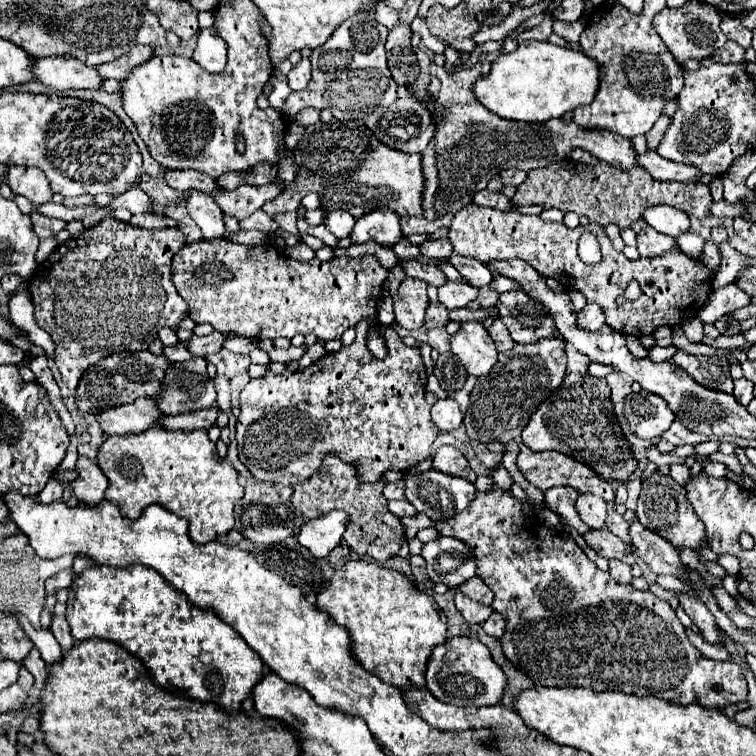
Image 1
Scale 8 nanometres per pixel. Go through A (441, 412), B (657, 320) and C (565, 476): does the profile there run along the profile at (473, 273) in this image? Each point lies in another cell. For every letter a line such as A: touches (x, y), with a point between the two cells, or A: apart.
A: apart
B: touches (471, 257)
C: apart

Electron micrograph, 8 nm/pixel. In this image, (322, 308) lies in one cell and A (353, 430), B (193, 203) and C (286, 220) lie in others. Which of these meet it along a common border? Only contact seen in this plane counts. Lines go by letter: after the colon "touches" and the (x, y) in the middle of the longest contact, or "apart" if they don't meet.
A: touches (365, 319)
B: touches (213, 238)
C: apart

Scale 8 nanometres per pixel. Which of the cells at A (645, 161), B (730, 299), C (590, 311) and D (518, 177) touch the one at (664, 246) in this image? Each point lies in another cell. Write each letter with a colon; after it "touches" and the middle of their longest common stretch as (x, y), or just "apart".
A: apart
B: apart
C: apart
D: apart

